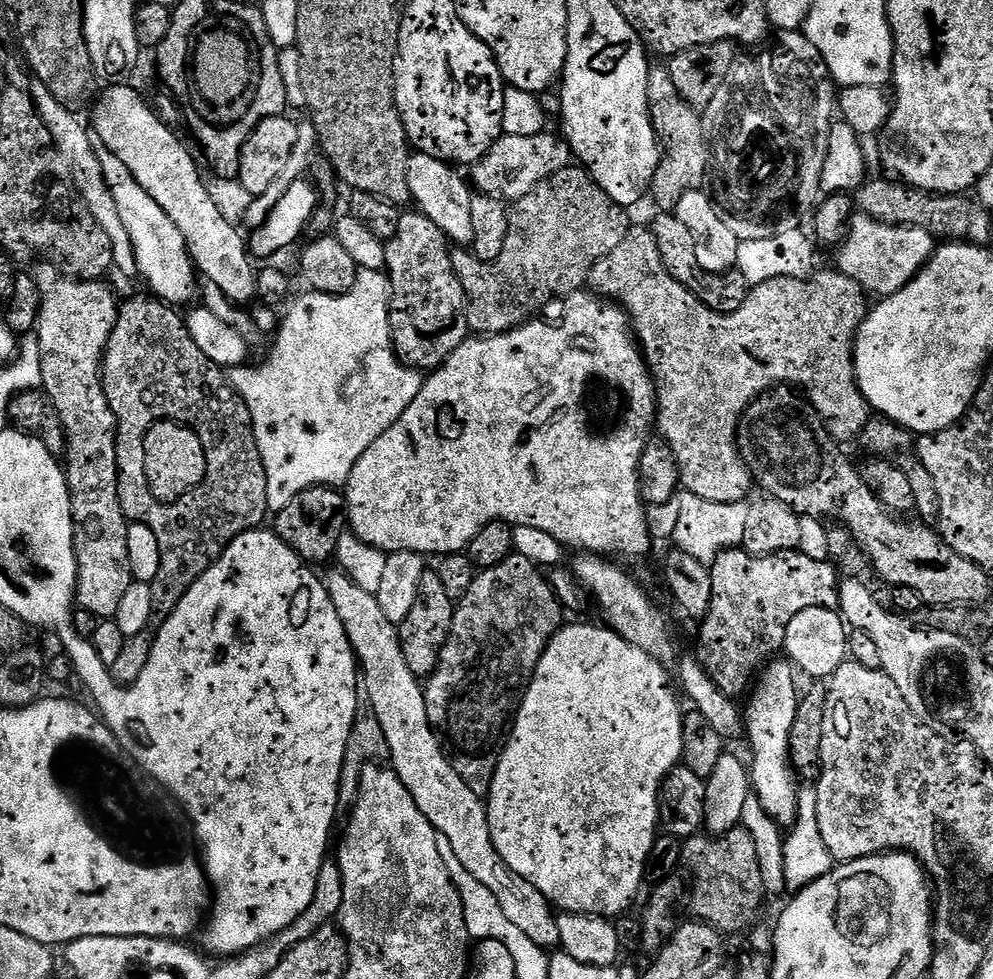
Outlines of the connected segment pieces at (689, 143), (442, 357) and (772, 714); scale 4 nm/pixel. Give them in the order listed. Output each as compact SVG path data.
M649 67L647 82L648 108L656 128L657 140L660 142L660 164L652 179L651 199L656 199L660 210L675 209L676 204L689 192L699 189L708 172L708 158L711 149L704 144L702 128L698 121L701 113L692 108L675 89L673 78L667 67Z
M404 210L399 213L400 221L398 222L398 234L394 234L392 240L385 243L385 269L388 281L392 284L392 305L390 306L390 326L392 327L392 347L396 349L396 355L399 356L403 364L409 368L417 370L435 370L441 368L444 363L454 354L454 350L458 350L458 346L462 346L464 341L469 339L470 329L468 326L468 301L464 294L462 282L454 272L454 265L451 262L451 254L453 249L450 247L448 236L442 230L438 230L438 226L434 226L434 222L430 222L430 218L426 218L424 213L419 210Z
M773 659L759 673L749 695L748 708L746 704L744 710L746 738L754 754L752 762L750 760L752 790L767 814L782 828L793 827L799 812L798 786L794 784L791 767L792 732L800 701L794 674L796 670L791 661Z

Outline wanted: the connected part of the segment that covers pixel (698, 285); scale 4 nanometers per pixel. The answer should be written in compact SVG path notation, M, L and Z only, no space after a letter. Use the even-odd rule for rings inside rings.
M660 214L656 224L651 225L651 230L656 235L656 241L660 244L660 253L664 259L666 270L674 279L682 282L682 286L686 286L691 292L696 293L709 308L716 312L737 312L742 307L750 291L747 278L739 270L729 272L723 278L702 270L702 266L698 266L696 239L690 230L690 226L686 226L684 221L676 219L675 215Z

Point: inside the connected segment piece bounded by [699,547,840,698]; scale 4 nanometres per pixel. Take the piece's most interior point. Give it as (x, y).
(755, 598)

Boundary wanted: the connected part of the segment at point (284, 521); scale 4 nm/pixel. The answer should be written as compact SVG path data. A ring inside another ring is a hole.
M332 486L307 488L299 492L281 512L275 513L274 531L309 565L317 566L337 555L340 540L349 527L347 511L348 501L343 491Z

